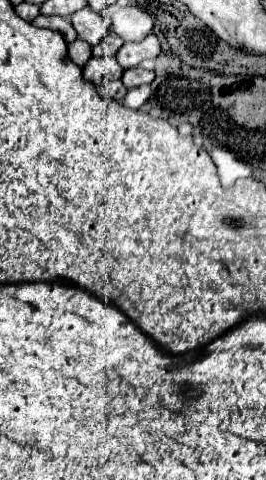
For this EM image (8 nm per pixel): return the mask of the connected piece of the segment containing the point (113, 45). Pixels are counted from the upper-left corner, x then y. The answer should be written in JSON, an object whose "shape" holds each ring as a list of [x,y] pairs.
{"shape":[[[109,31],[109,35],[107,35],[97,47],[93,47],[93,55],[95,55],[95,57],[115,55],[115,53],[121,49],[123,43],[125,43],[125,41],[123,41],[119,35],[113,35],[113,31]]]}

